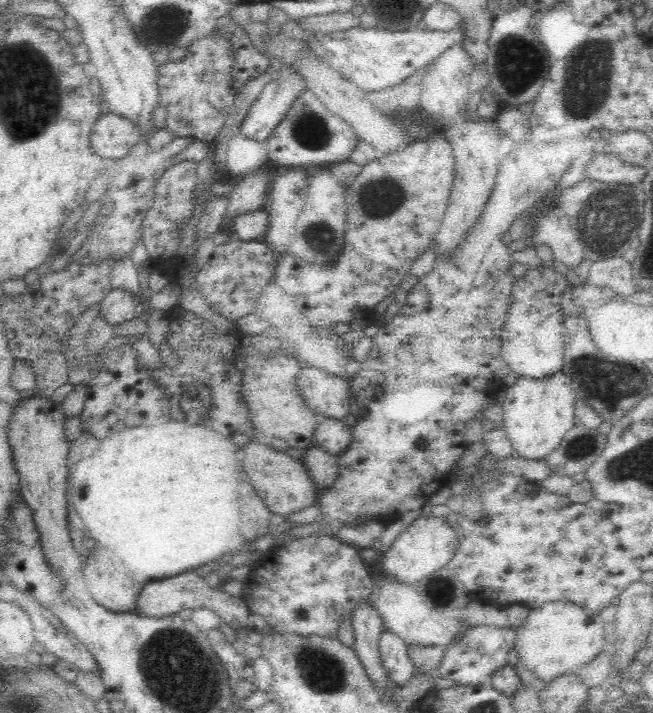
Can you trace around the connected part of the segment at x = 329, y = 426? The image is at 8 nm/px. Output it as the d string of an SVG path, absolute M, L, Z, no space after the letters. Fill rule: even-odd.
M320 416L313 440L319 448L337 457L348 448L352 440L351 428L349 423L337 422L335 419Z

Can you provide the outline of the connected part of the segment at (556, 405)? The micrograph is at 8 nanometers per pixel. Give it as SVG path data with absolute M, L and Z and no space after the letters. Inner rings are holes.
M561 370L541 379L520 376L504 391L503 420L497 425L508 435L514 454L522 459L543 460L579 421L575 414L577 394L572 388L570 377Z

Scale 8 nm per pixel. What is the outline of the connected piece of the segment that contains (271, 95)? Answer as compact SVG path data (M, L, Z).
M290 65L283 66L271 81L265 84L239 130L250 140L266 142L298 96L306 90L308 88L303 78Z

